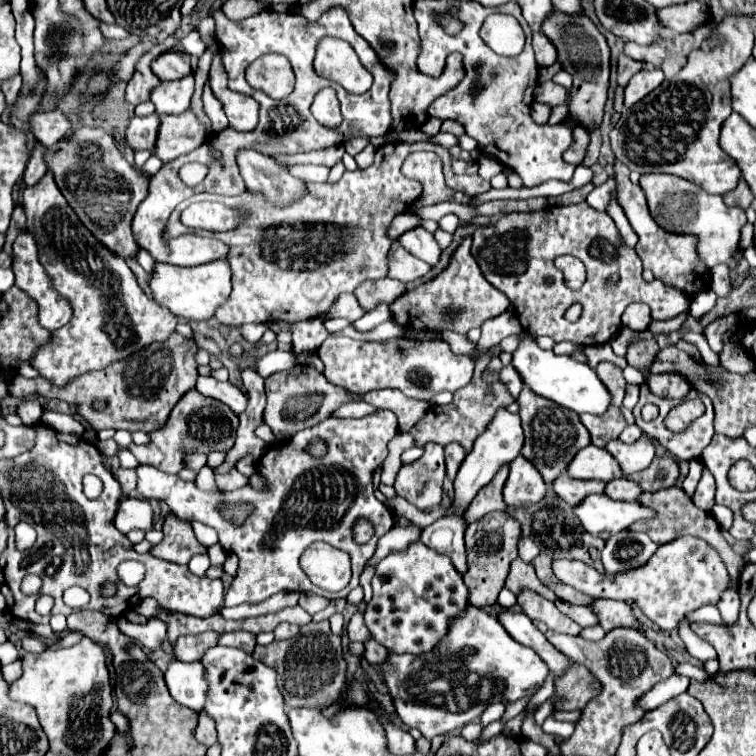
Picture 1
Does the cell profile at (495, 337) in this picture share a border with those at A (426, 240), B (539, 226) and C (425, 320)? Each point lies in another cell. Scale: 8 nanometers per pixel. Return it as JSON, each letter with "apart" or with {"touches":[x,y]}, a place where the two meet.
{"A":"apart","B":{"touches":[517,318]},"C":{"touches":[495,316]}}

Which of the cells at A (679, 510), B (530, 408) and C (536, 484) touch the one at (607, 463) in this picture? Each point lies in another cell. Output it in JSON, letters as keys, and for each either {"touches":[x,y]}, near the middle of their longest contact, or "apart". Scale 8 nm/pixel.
{"A":"apart","B":{"touches":[574,456]},"C":"apart"}

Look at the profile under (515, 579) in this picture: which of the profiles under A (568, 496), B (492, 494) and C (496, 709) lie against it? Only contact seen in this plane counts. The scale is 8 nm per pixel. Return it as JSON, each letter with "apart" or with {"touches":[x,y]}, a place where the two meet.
{"A":"apart","B":"apart","C":"apart"}

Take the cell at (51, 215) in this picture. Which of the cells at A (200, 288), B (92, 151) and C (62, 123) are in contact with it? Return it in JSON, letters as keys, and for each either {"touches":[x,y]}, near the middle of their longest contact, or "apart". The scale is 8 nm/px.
{"A":{"touches":[166,308]},"B":{"touches":[81,220]},"C":"apart"}

